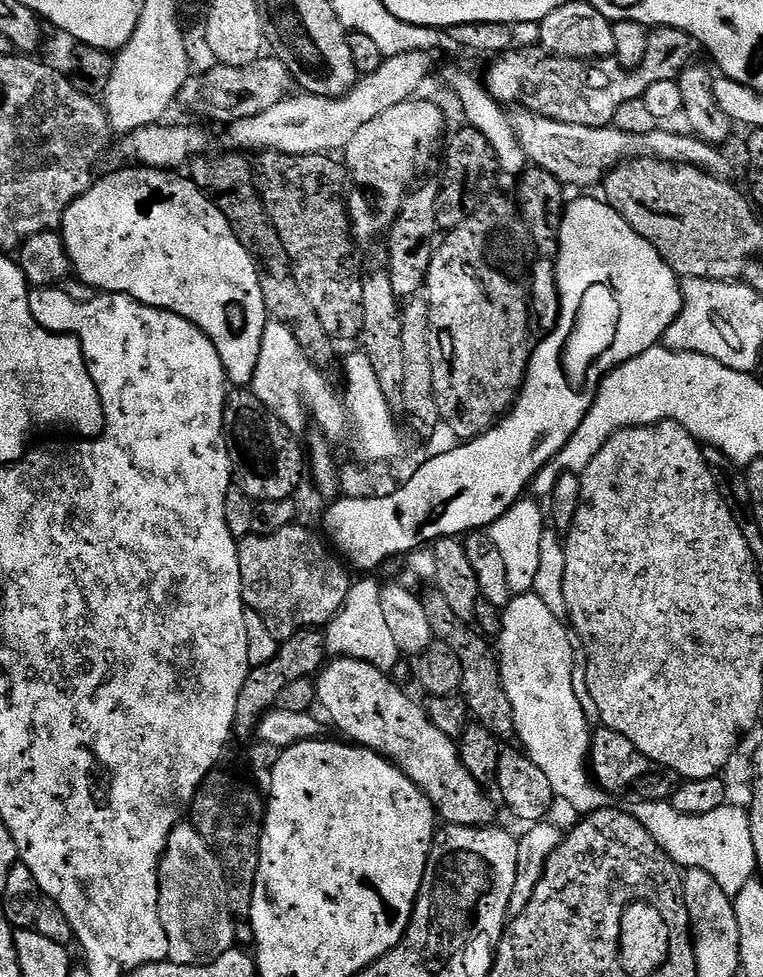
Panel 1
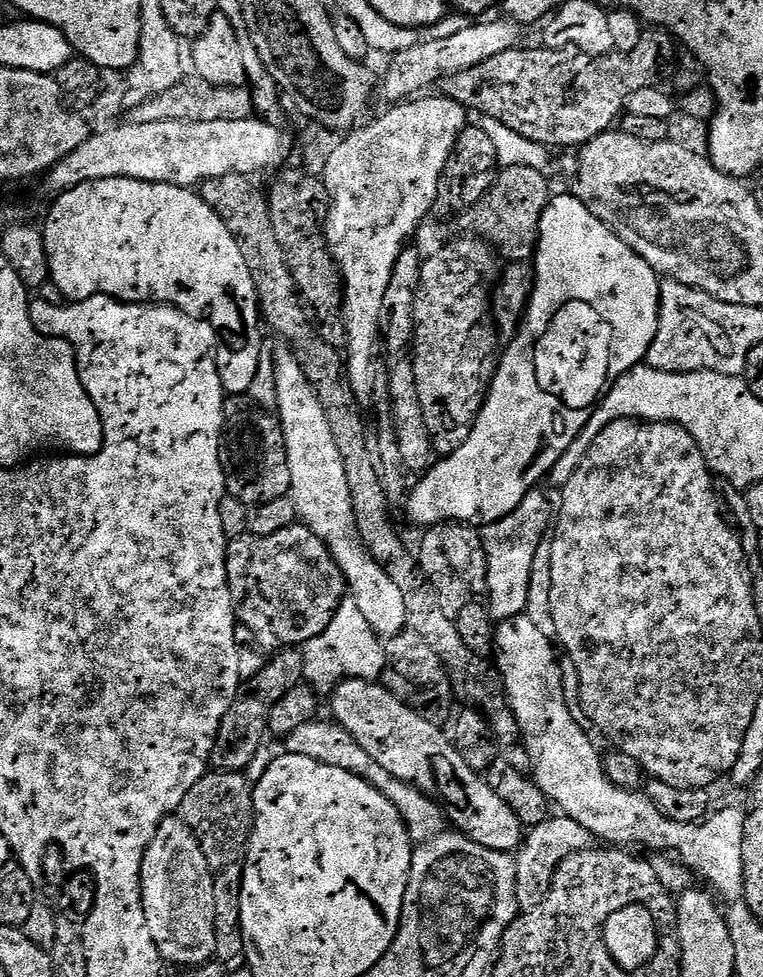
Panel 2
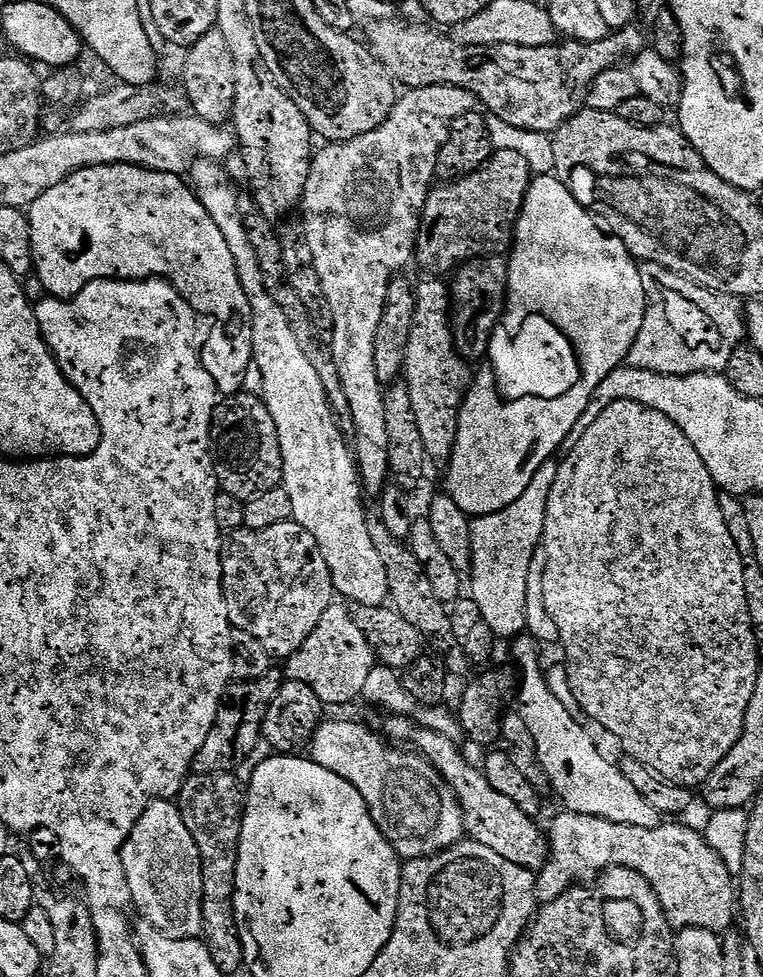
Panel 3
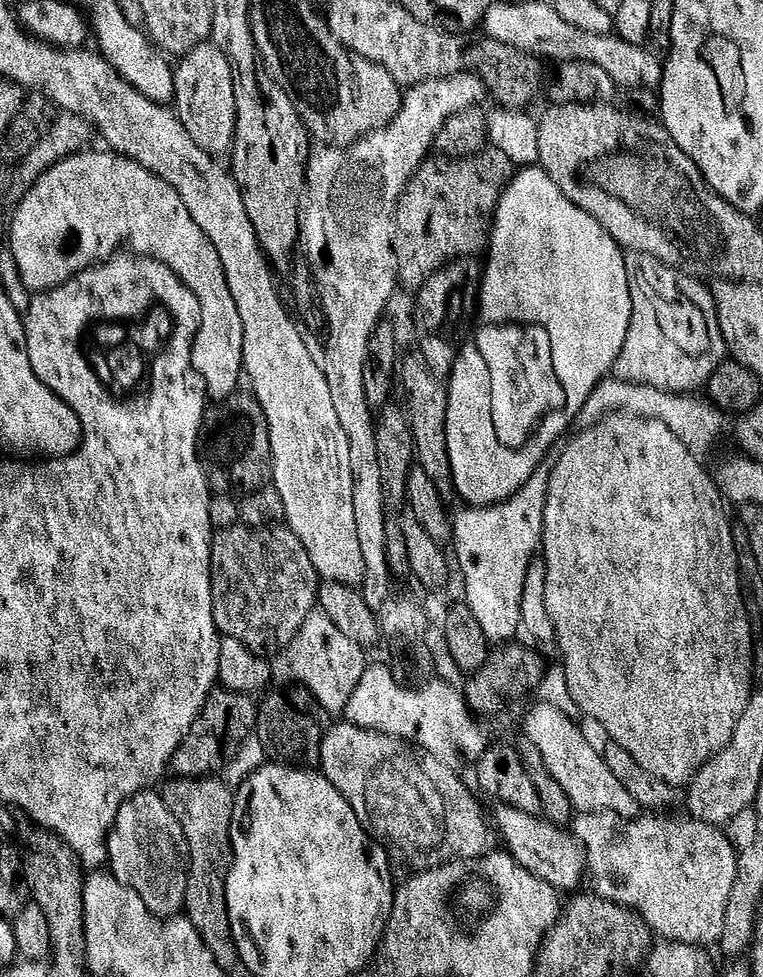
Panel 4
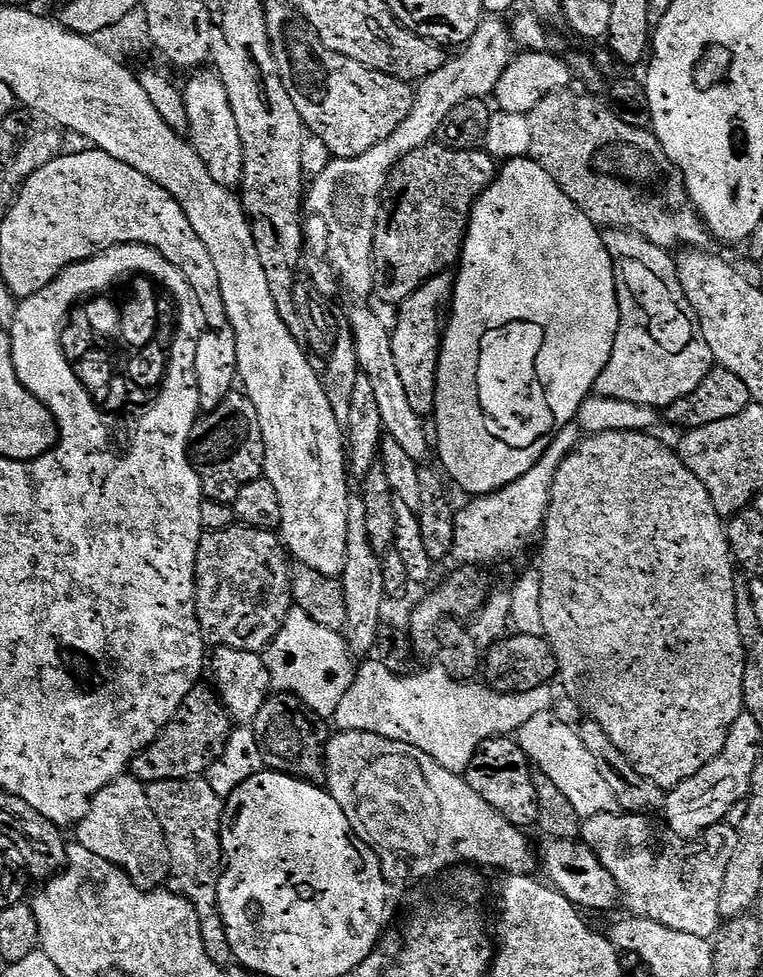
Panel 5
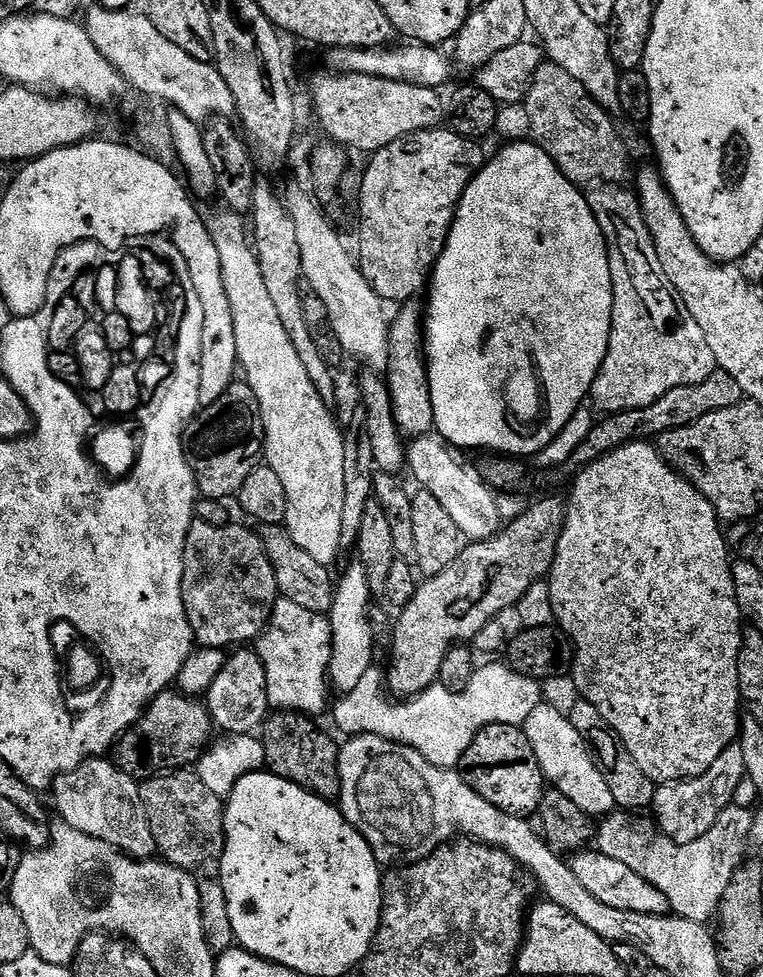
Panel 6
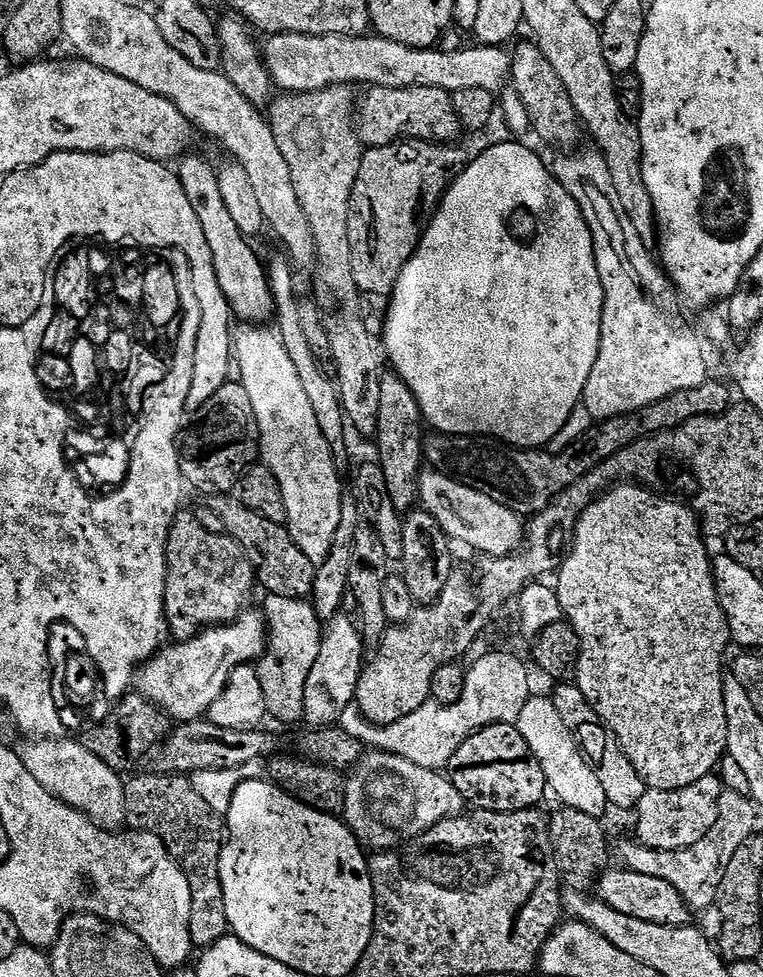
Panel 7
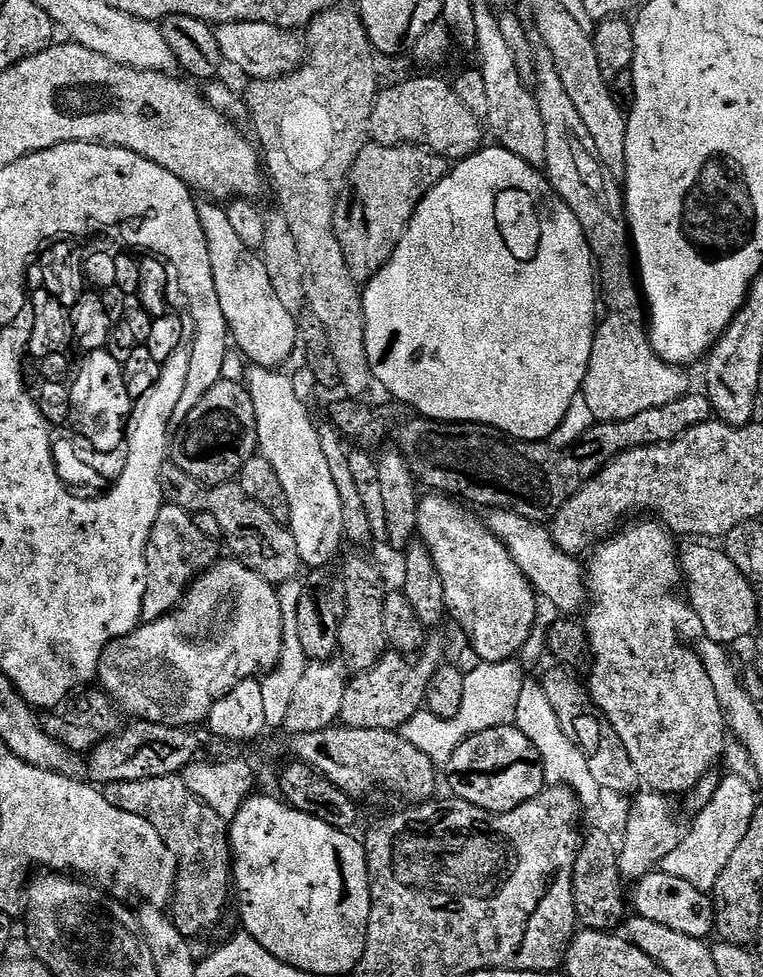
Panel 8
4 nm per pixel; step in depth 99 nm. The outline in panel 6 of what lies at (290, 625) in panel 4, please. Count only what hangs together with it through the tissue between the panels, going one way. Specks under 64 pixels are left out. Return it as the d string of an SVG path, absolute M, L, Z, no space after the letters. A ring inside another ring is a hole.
M197 519L193 523L184 547L182 598L192 635L199 647L201 644L204 648L231 649L233 646L248 646L258 641L272 619L272 610L279 596L280 587L274 578L274 566L264 549L263 539L257 533L255 536L250 529L239 528L236 522L226 526L208 525Z

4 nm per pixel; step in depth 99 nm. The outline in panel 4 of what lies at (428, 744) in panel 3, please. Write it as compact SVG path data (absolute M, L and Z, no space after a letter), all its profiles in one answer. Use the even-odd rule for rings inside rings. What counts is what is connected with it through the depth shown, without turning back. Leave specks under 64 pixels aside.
M497 807L494 828L500 831L504 839L503 847L508 855L514 857L520 868L537 876L542 882L554 886L558 890L576 888L586 874L586 857L581 845L571 831L559 824L552 824L543 815L531 816L517 808Z

